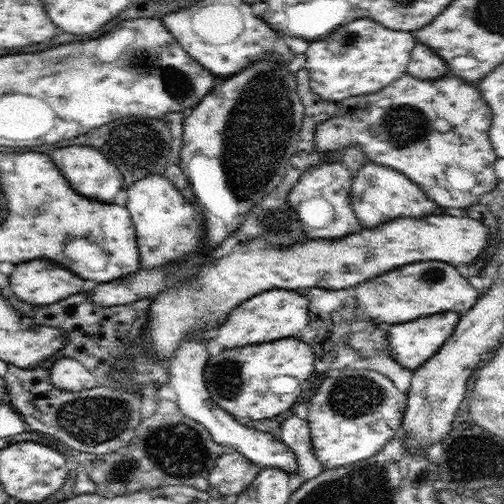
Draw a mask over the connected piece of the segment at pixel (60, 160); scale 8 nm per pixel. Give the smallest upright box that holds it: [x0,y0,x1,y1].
[52,146,126,203]

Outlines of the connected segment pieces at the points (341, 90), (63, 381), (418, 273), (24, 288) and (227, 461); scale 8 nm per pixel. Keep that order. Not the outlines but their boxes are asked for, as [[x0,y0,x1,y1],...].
[[305,18,416,102],[50,355,100,392],[354,262,478,325],[10,260,87,304],[209,449,262,497]]

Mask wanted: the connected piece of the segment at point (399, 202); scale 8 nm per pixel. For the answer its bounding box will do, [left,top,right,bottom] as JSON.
[350,161,438,228]

